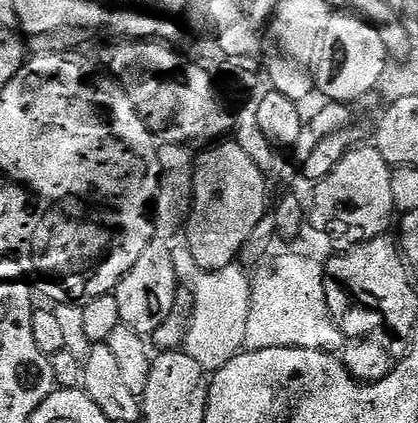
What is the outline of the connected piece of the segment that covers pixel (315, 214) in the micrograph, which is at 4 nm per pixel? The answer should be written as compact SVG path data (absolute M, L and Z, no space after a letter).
M372 144L355 145L353 150L349 150L332 168L332 172L327 178L322 178L313 187L314 190L314 207L311 205L308 210L308 222L311 227L315 226L322 234L327 234L334 242L339 242L339 247L349 248L358 246L362 242L367 242L373 238L379 238L382 234L387 233L391 228L390 221L396 218L394 201L392 200L392 176L390 175L391 167L380 156L380 152Z

